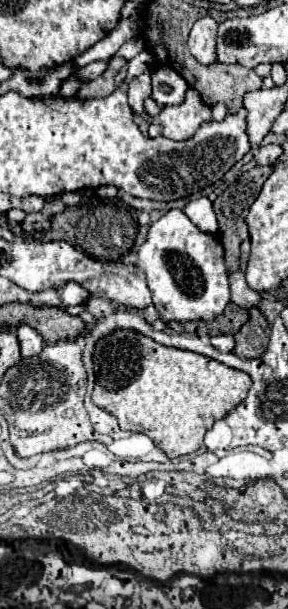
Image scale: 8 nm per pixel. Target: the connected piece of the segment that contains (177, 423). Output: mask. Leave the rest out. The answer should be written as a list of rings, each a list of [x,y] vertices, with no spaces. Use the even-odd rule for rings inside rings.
[[[116,330],[110,336],[104,336],[96,344],[94,352],[94,372],[96,386],[92,392],[92,402],[102,410],[110,412],[122,430],[142,432],[160,446],[170,460],[196,452],[202,446],[206,430],[220,418],[224,418],[232,408],[236,408],[248,394],[252,380],[246,372],[228,368],[208,356],[186,352],[178,348],[166,348],[138,332]]]

